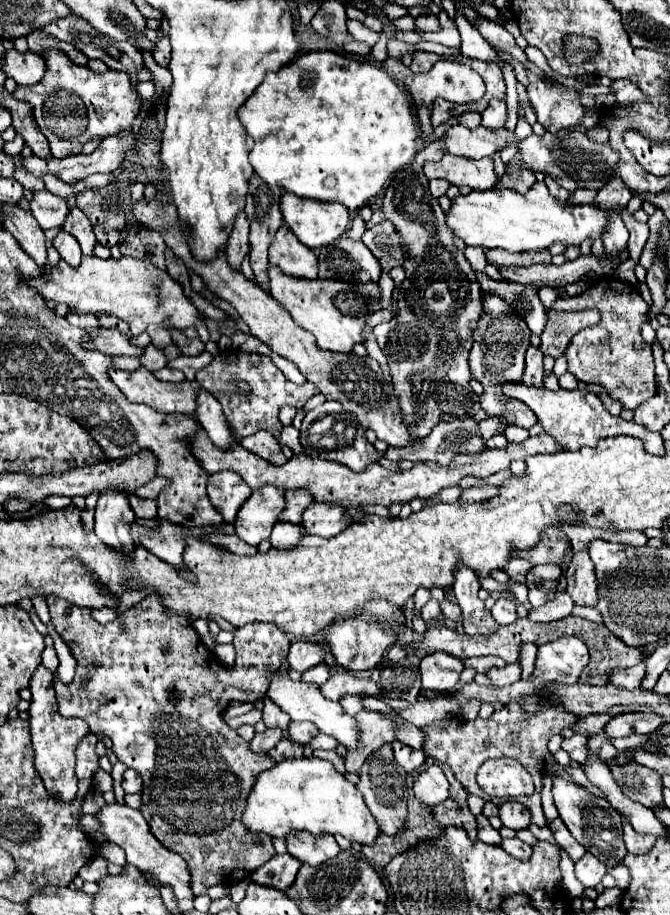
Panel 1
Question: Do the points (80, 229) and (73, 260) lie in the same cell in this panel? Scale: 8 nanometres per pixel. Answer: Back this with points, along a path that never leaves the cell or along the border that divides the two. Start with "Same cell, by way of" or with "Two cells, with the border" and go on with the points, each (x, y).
Two cells, with the border (62, 230), (65, 230), (66, 232), (68, 232), (68, 234), (72, 234), (72, 236), (76, 238), (76, 240), (80, 243), (83, 255)

